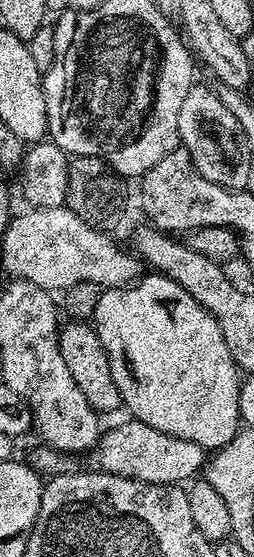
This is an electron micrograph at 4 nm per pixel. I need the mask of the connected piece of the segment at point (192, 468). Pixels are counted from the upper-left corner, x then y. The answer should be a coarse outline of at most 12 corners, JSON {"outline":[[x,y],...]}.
{"outline":[[133,418],[93,447],[97,471],[187,483],[206,450]]}

